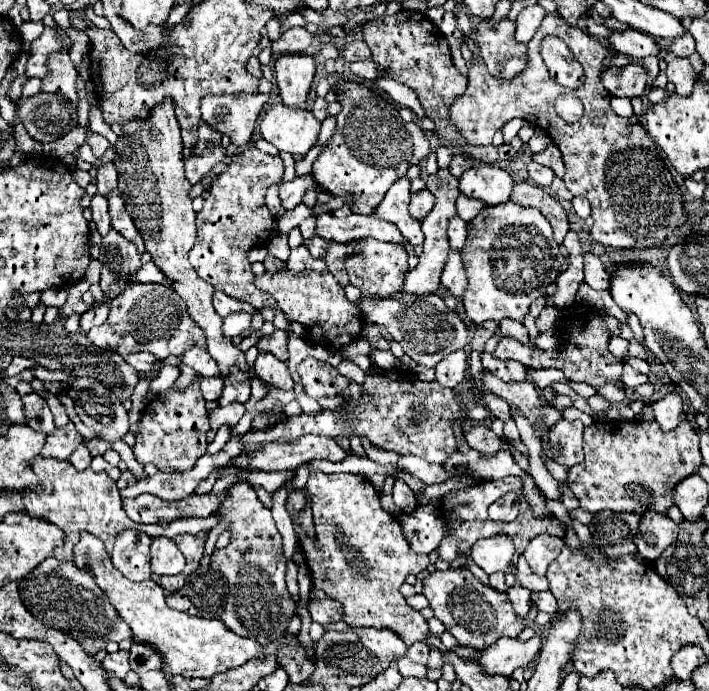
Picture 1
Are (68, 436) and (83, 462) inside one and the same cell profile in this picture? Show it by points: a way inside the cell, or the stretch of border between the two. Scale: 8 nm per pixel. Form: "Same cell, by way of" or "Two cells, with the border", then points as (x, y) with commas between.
Two cells, with the border (68, 461), (68, 458), (70, 458), (71, 453), (74, 452), (74, 450), (78, 448), (78, 446), (82, 443)

